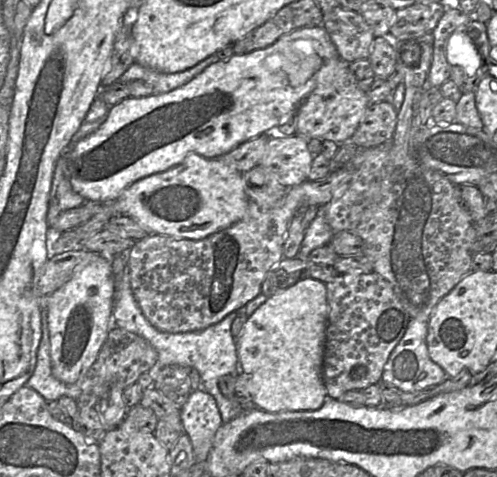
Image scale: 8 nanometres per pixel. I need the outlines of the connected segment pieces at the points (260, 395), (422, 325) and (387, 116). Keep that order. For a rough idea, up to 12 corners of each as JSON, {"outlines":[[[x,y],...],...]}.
{"outlines":[[[305,278],[236,339],[265,412],[317,410],[326,283]],[[411,319],[381,380],[403,392],[448,377],[429,356],[428,320]],[[369,104],[350,140],[359,148],[392,138],[397,111]]]}

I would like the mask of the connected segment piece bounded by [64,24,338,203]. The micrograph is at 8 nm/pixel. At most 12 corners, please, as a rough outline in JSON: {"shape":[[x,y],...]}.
{"shape":[[322,24],[128,97],[67,156],[110,203],[275,132],[338,57]]}

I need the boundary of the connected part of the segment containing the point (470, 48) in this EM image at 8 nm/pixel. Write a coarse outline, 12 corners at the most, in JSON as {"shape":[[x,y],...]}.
{"shape":[[453,32],[445,54],[449,65],[476,73],[479,55],[466,33]]}

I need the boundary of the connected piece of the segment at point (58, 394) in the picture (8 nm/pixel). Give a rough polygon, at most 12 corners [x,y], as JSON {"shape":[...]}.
{"shape":[[41,309],[42,337],[37,363],[25,386],[46,401],[66,396],[77,403],[81,384],[52,374],[47,311]]}

